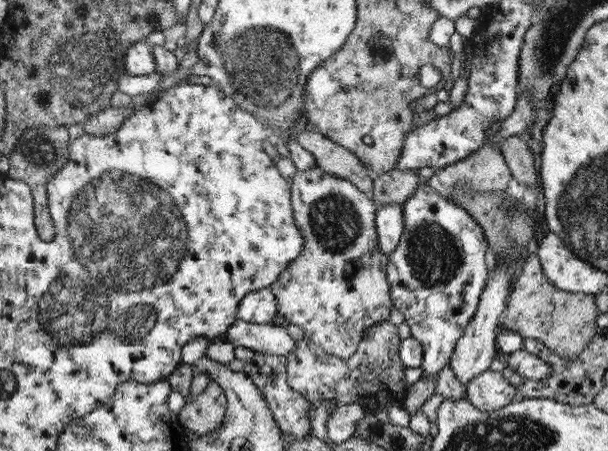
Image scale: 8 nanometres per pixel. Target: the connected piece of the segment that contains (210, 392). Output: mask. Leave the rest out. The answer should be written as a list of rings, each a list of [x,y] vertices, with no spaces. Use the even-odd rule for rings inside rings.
[[[211,381],[194,403],[186,403],[181,409],[179,420],[188,430],[208,435],[222,426],[226,410],[225,391]]]

